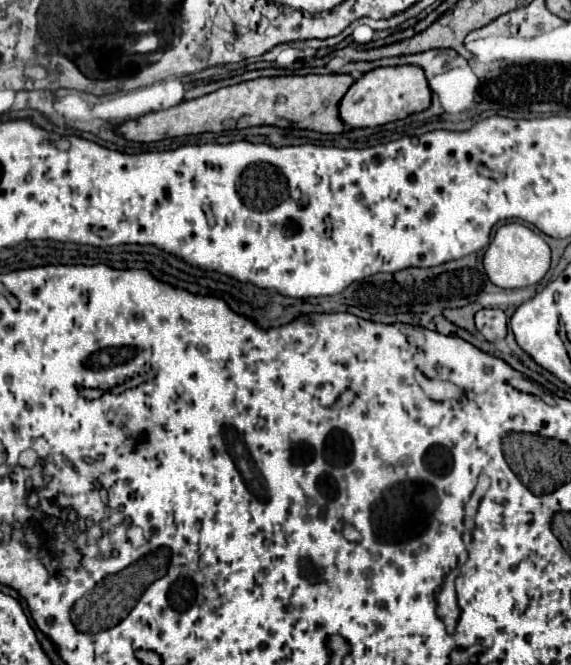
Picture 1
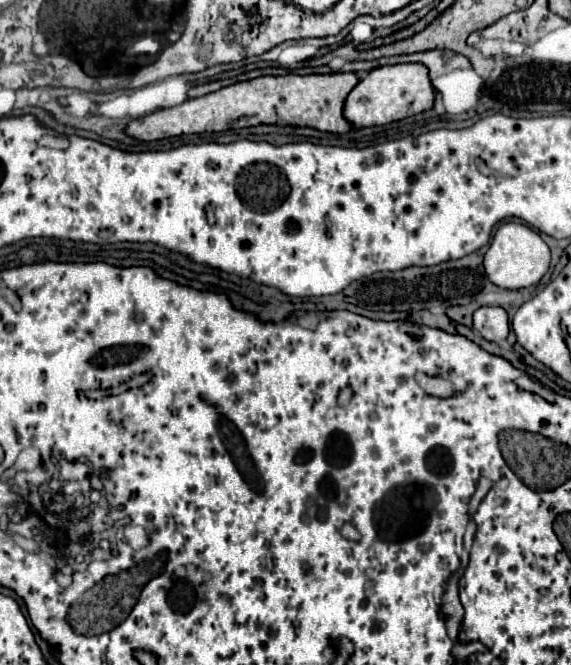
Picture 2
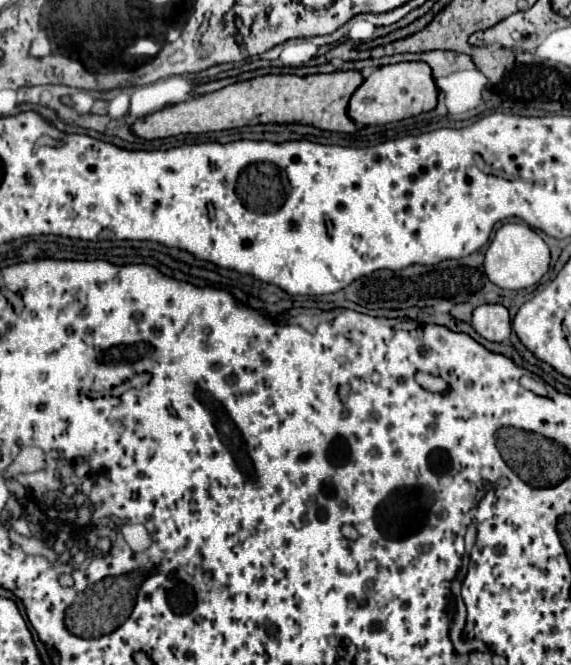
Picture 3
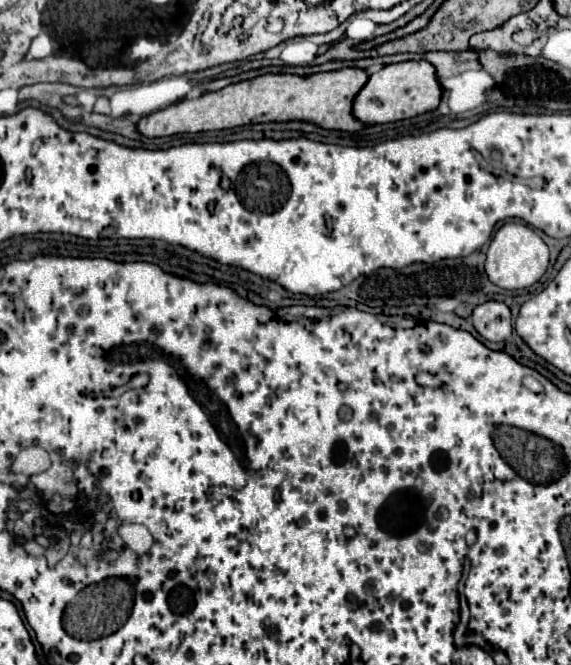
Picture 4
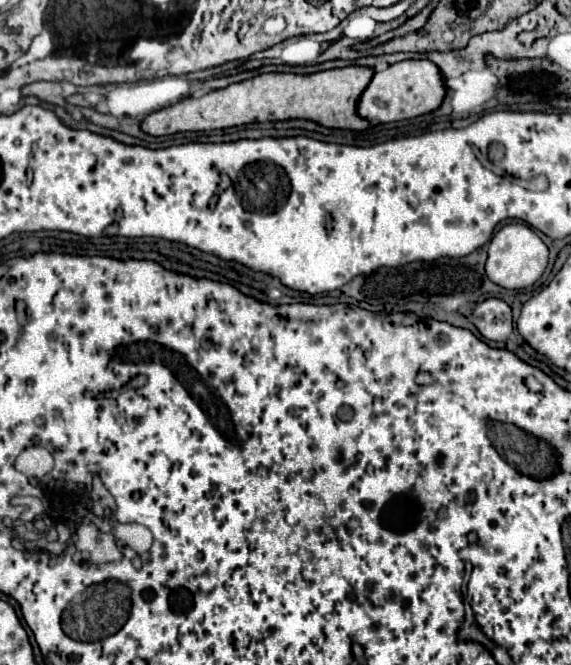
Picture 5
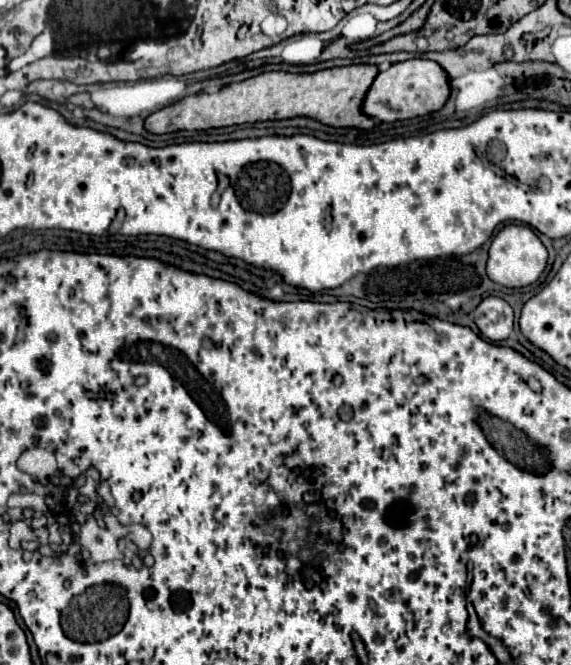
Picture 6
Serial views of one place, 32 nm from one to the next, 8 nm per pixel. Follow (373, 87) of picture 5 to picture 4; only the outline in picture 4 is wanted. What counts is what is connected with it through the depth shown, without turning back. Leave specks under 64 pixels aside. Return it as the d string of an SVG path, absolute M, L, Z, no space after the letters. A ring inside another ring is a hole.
M400 62L384 66L382 70L368 76L368 82L362 86L354 98L354 118L362 124L386 124L412 118L430 110L436 110L440 102L442 88L436 78L436 70L430 62Z

